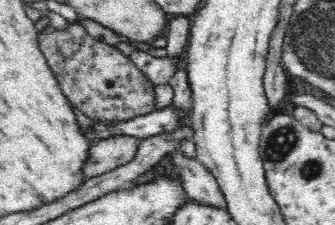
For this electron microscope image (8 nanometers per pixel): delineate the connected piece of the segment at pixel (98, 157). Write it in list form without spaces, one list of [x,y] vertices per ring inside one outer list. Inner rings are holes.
[[[116,135],[97,140],[89,149],[89,158],[83,167],[84,175],[91,178],[130,163],[141,141],[142,138],[132,135]]]

